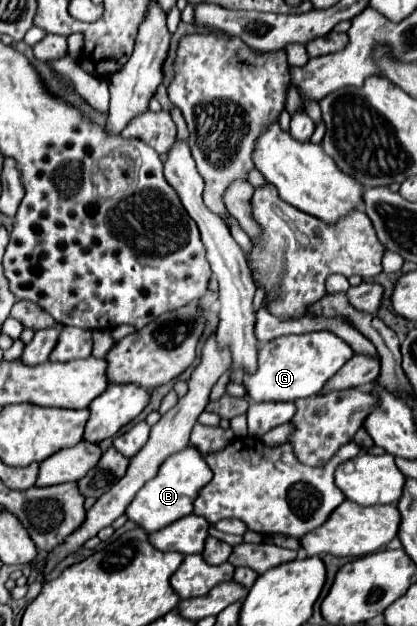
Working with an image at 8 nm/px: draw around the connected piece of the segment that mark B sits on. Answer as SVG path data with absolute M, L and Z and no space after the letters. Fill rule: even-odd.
M187 446L179 454L171 454L161 466L155 478L151 478L133 498L133 502L127 508L127 518L133 520L135 524L143 526L147 532L157 532L175 520L189 516L193 512L193 502L203 486L207 486L213 478L211 468L207 466L205 458L201 456L199 450L193 446Z

